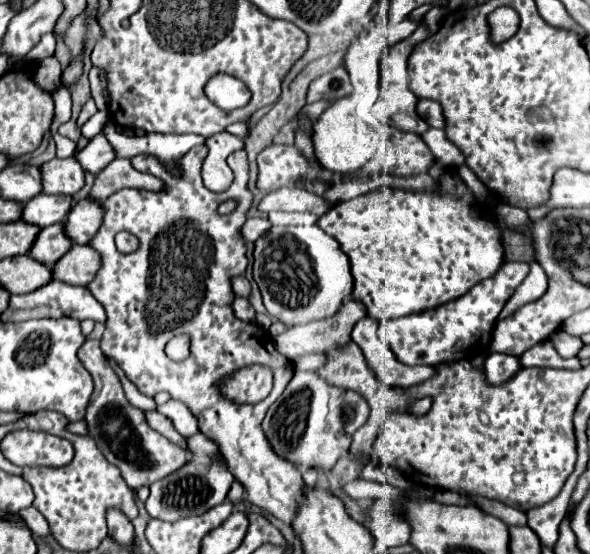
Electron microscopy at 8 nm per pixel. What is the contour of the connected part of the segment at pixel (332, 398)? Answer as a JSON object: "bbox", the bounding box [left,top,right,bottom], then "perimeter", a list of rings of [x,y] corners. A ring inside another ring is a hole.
{"bbox":[262,372,368,470],"perimeter":[[[294,372],[284,394],[268,408],[262,428],[272,448],[286,460],[304,468],[328,470],[340,456],[346,456],[354,432],[368,420],[366,400],[346,388],[328,384],[316,372]]]}

